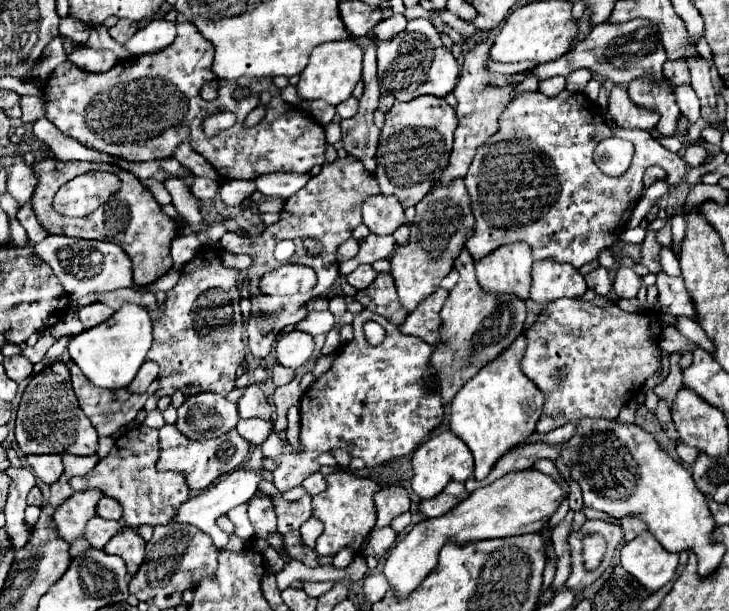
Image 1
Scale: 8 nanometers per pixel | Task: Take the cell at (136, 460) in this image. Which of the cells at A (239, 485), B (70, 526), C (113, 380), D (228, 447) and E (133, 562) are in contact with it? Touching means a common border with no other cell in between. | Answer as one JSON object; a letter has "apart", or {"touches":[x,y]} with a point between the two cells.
{"A":{"touches":[179,506]},"B":{"touches":[90,488]},"C":"apart","D":{"touches":[169,470]},"E":{"touches":[130,526]}}

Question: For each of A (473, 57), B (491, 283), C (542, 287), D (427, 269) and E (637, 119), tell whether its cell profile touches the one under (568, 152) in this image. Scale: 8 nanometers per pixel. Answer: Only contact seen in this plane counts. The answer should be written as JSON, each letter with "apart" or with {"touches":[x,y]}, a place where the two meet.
{"A":{"touches":[488,139]},"B":{"touches":[510,243]},"C":{"touches":[558,261]},"D":{"touches":[470,210]},"E":{"touches":[634,128]}}

